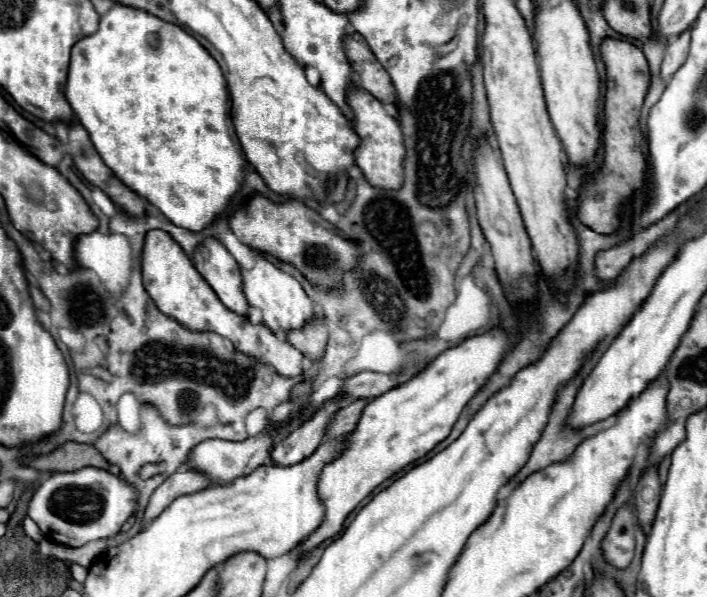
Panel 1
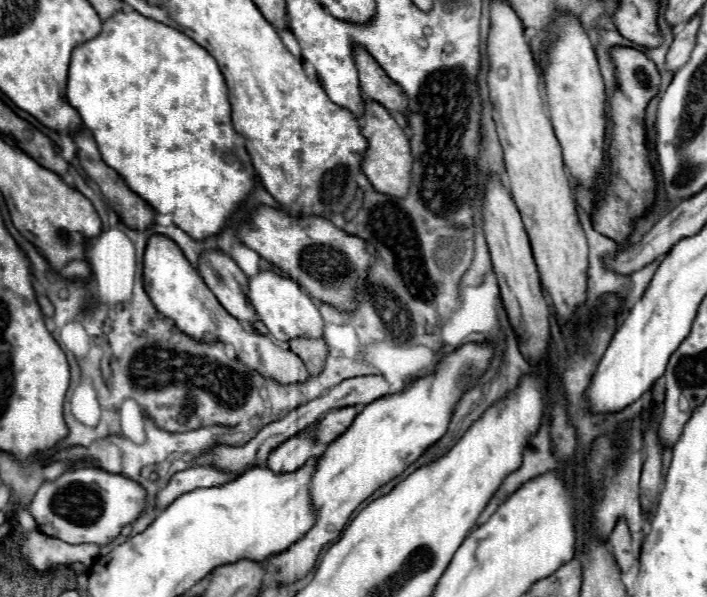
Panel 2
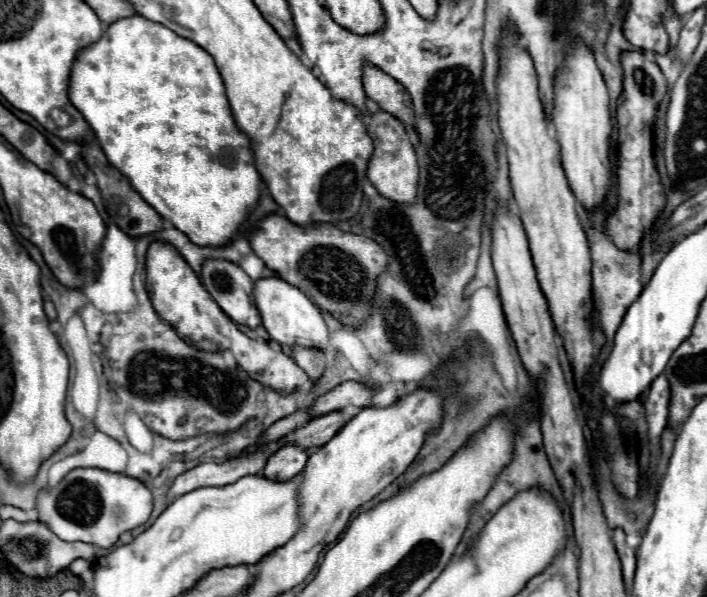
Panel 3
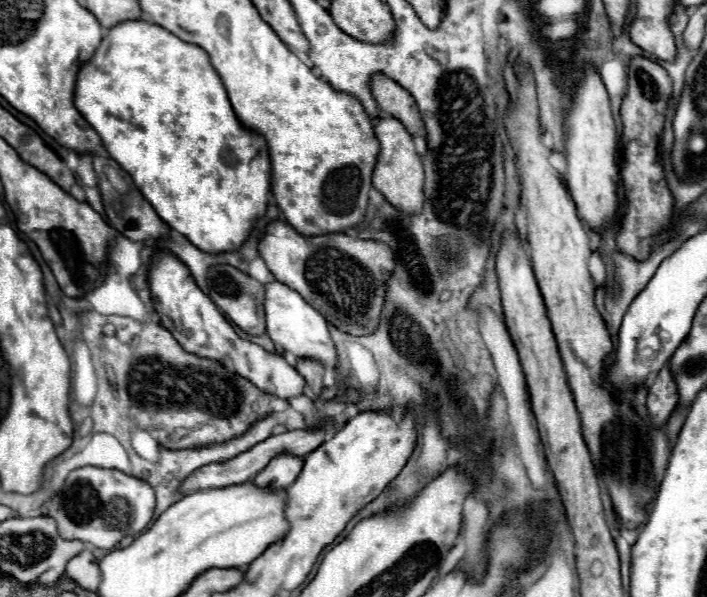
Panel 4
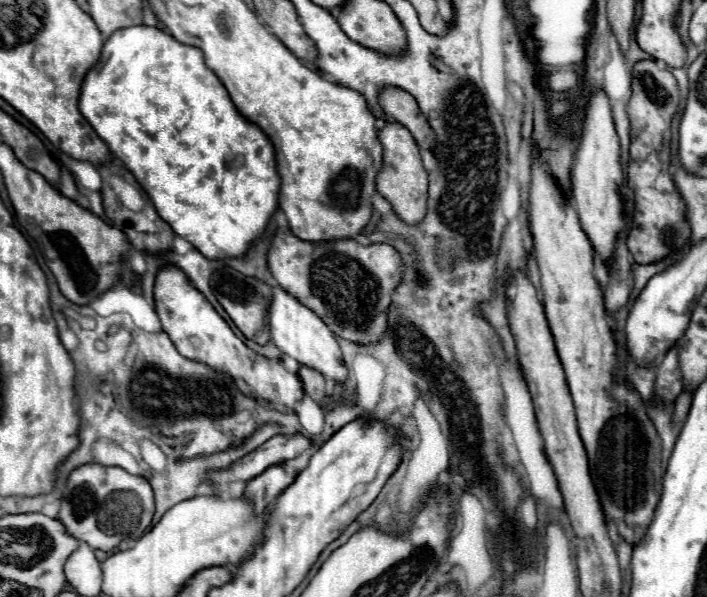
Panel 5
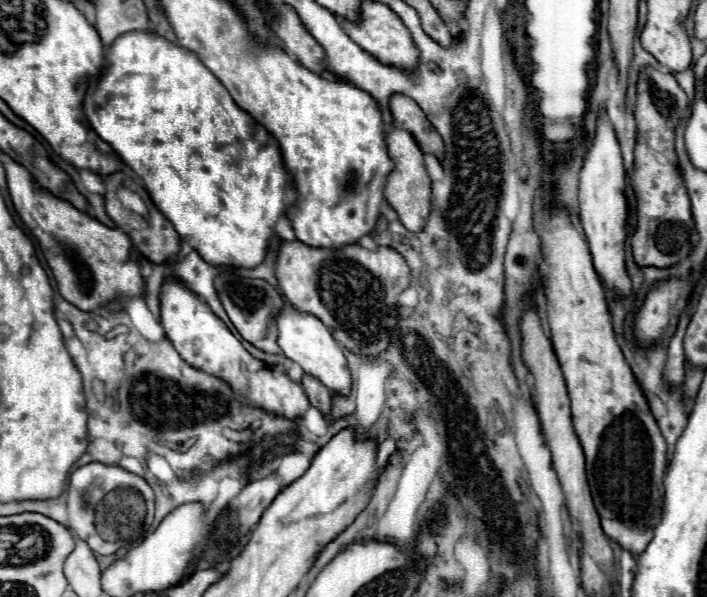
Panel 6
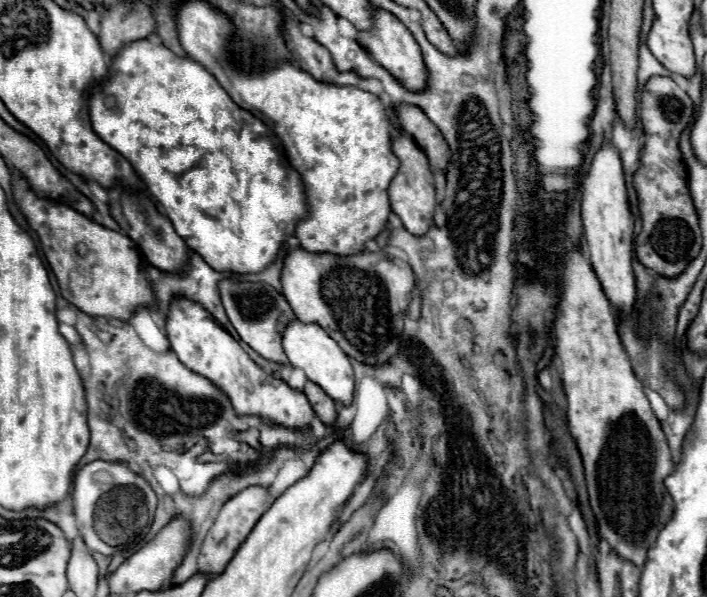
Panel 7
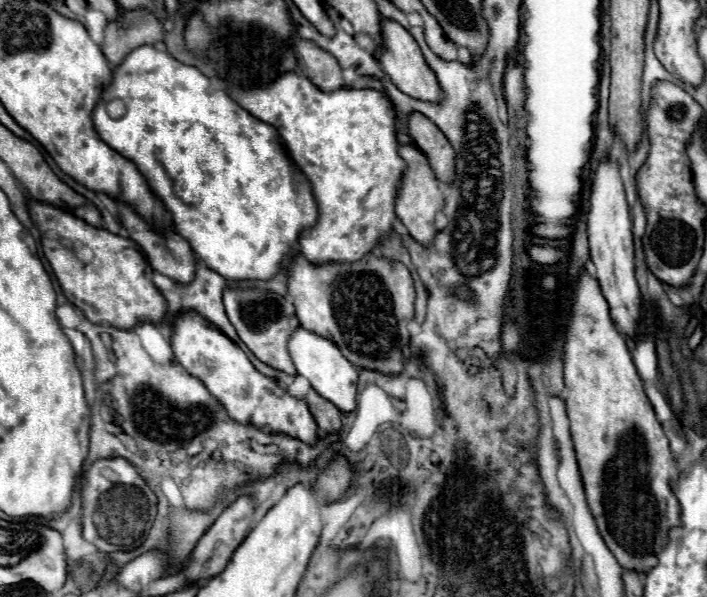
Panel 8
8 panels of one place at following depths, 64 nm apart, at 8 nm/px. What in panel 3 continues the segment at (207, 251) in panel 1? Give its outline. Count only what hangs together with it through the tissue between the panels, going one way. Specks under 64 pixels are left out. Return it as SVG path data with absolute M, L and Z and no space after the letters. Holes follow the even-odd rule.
M208 260L202 270L204 288L212 294L216 304L236 322L248 328L262 324L260 312L254 304L254 280L228 260Z

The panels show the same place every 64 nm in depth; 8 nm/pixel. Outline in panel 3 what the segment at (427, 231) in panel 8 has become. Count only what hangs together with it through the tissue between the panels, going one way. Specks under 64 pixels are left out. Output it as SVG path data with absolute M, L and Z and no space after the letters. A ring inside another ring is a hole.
M376 112L366 122L368 122L368 134L374 138L374 154L368 164L368 180L376 186L376 190L384 198L398 204L414 204L418 192L420 168L406 128L398 118L394 118L388 112Z

